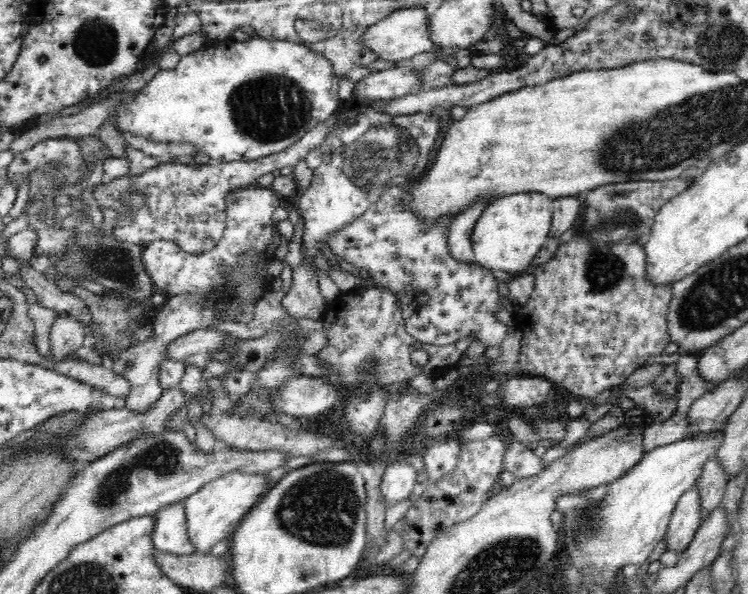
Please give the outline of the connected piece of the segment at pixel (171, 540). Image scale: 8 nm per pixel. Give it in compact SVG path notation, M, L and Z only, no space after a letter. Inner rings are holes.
M184 502L162 506L162 510L158 510L158 514L152 516L152 520L154 520L152 540L158 552L174 556L186 556L194 552L194 546L186 534Z

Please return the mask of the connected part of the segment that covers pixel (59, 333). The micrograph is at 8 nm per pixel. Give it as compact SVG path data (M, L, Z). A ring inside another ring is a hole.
M66 314L56 318L52 332L50 332L50 344L52 344L52 358L62 360L62 358L72 358L74 352L82 346L86 338L86 328L84 322L74 316Z

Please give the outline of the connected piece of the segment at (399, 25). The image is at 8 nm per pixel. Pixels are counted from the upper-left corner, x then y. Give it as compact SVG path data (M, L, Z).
M406 6L394 14L390 14L388 18L380 20L378 24L374 24L368 34L366 34L366 42L378 58L384 60L392 60L396 64L408 64L416 54L426 54L434 48L432 42L432 34L430 34L430 12L428 6Z

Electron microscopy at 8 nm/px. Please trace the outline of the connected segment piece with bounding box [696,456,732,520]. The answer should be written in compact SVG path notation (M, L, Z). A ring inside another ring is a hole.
M710 458L704 464L704 474L700 478L700 482L696 484L700 490L700 498L702 498L702 520L710 514L712 508L720 506L724 496L726 496L726 486L732 480L732 476L728 474L728 470L722 466L720 458Z

